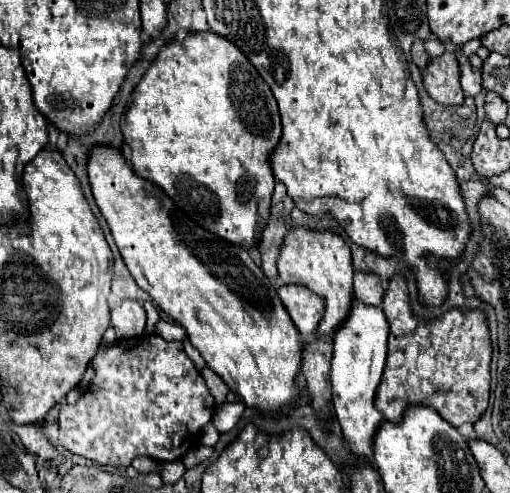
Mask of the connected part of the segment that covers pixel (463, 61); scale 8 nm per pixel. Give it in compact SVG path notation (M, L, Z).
M456 48L456 54L458 54L458 62L460 62L460 72L462 72L460 82L462 82L464 96L474 98L474 96L478 96L478 94L484 90L484 88L482 88L482 78L480 78L480 72L476 72L476 70L470 66L468 58L466 58L466 56L462 56L460 48Z

